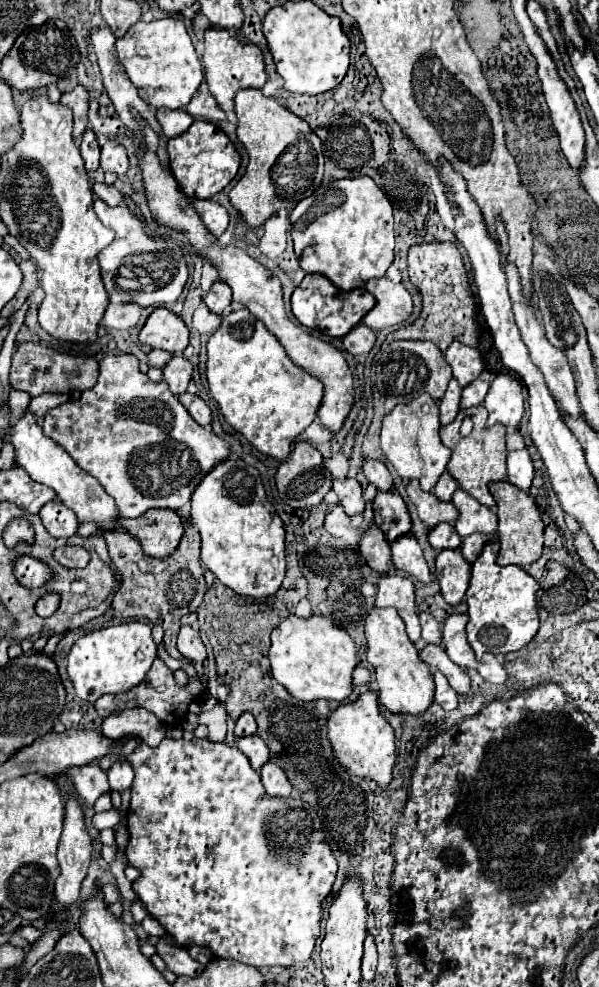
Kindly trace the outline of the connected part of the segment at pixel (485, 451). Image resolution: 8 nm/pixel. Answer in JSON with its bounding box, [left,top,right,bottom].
[440,405,508,507]

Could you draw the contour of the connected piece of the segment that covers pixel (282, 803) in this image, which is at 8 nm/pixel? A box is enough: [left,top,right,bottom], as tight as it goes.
[126,739,336,967]

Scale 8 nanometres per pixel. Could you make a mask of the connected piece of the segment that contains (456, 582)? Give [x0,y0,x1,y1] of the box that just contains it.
[436,549,472,605]

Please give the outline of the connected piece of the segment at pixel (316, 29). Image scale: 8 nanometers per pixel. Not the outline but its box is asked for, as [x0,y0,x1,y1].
[264,1,350,95]

